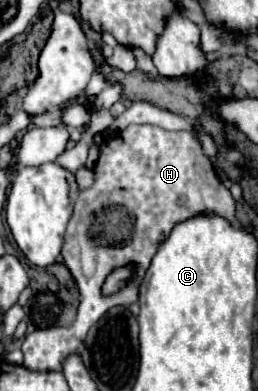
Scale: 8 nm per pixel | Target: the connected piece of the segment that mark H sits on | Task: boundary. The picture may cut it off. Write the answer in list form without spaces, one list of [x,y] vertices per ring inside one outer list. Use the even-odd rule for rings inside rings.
[[[130,124],[122,132],[108,136],[100,144],[100,158],[94,166],[94,184],[88,194],[88,202],[94,204],[94,208],[108,206],[108,210],[100,210],[100,214],[92,214],[92,218],[88,218],[90,214],[76,210],[64,234],[64,264],[72,272],[80,292],[78,314],[70,326],[74,333],[60,326],[50,326],[28,334],[22,344],[24,366],[28,370],[60,370],[62,360],[84,344],[90,326],[94,326],[112,306],[130,306],[138,302],[142,276],[146,274],[152,256],[176,224],[200,214],[216,214],[232,226],[238,226],[236,202],[230,190],[220,182],[214,166],[202,154],[198,140],[190,132],[168,132],[160,126]],[[120,206],[124,210],[120,210]],[[128,212],[136,216],[134,240],[118,248],[120,242],[128,242],[128,238],[132,238],[132,214]],[[124,266],[134,266],[136,278],[126,282],[126,286],[116,294],[104,296],[104,280],[116,268]]]

